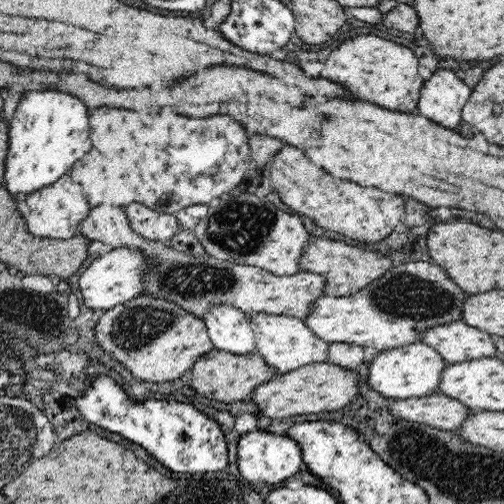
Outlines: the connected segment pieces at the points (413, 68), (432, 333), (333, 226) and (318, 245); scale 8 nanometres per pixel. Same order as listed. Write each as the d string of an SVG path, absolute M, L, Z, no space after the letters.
M369 30L354 38L351 36L333 49L325 60L320 76L342 84L360 100L400 112L410 112L416 108L425 83L418 73L418 58L410 48L372 35Z
M460 320L425 329L418 342L436 349L446 363L454 363L495 356L494 337Z
M285 145L273 158L270 167L272 184L286 206L312 218L316 226L364 242L378 242L394 232L404 217L404 200L378 188L362 188L354 182L332 178L294 146Z
M316 240L304 246L302 255L298 261L298 270L319 274L324 277L322 294L333 297L343 297L354 294L354 292L364 288L368 283L380 278L386 270L393 266L390 258L376 252L361 250L357 246L334 240Z

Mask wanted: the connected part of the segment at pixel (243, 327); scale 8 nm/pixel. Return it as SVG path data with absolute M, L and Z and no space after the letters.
M232 305L212 307L204 316L213 348L236 355L256 352L257 343L246 313Z

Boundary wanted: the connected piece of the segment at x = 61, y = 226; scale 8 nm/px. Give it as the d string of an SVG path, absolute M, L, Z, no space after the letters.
M69 174L44 190L18 197L16 205L24 217L28 233L34 237L56 240L68 240L80 234L81 222L90 214L90 204L86 202L82 188L72 182Z

